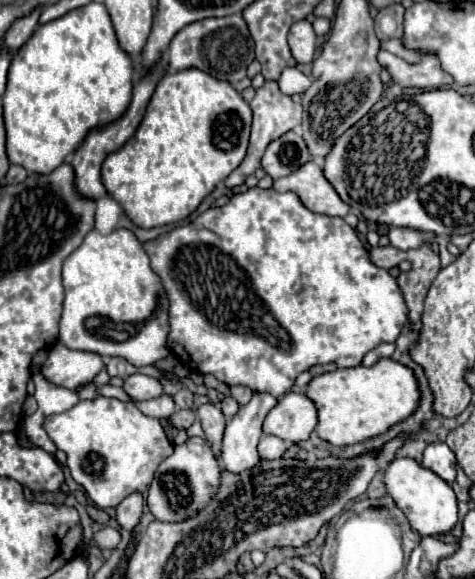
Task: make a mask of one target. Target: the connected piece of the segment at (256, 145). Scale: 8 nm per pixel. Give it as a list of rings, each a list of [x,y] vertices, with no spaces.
[[[264,82],[264,86],[256,90],[256,96],[254,96],[252,102],[250,102],[250,108],[252,108],[252,112],[254,112],[254,122],[252,122],[252,134],[250,134],[248,154],[246,154],[246,158],[242,160],[242,164],[224,180],[224,184],[226,184],[228,188],[234,188],[234,186],[244,184],[246,176],[254,174],[254,170],[260,168],[260,158],[262,158],[266,146],[270,144],[270,140],[280,138],[286,130],[292,130],[296,124],[300,124],[300,118],[302,118],[302,106],[296,104],[296,102],[292,102],[290,96],[282,94],[276,82]]]

